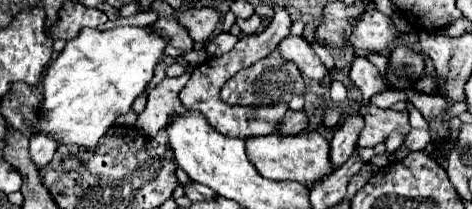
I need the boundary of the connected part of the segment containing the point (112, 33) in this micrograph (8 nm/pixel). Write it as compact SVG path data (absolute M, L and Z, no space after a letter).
M154 25L146 27L112 27L106 31L84 27L80 35L66 43L64 51L44 73L42 91L44 101L40 107L38 133L50 133L58 143L76 143L94 149L98 139L114 125L114 121L128 113L134 101L144 93L148 81L154 77L154 67L164 57L168 37L154 31Z

